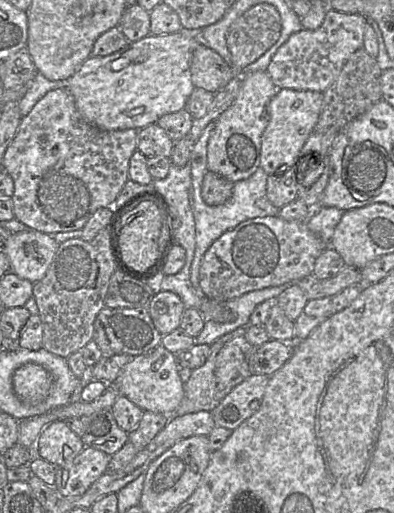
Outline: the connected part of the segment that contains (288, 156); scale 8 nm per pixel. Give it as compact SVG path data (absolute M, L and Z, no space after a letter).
M278 89L269 104L269 123L262 134L260 167L268 174L278 174L280 166L295 167L299 153L318 122L323 93L309 90Z

